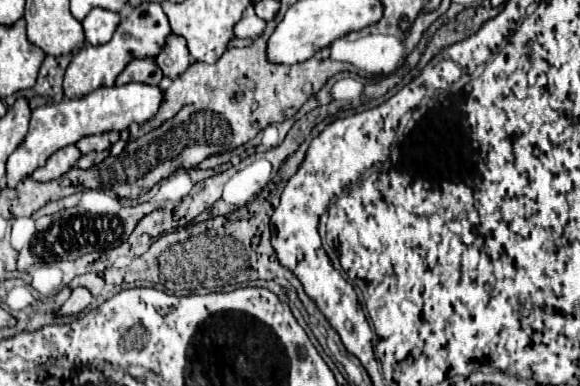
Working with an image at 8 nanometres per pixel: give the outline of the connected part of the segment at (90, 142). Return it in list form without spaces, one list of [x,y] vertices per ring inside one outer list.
[[[107,131],[107,133],[99,133],[99,135],[87,135],[77,143],[77,149],[81,153],[89,153],[89,151],[103,151],[107,147],[111,147],[115,141],[119,139],[117,131]]]

